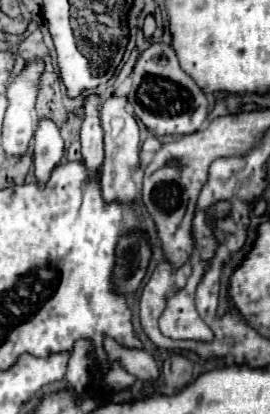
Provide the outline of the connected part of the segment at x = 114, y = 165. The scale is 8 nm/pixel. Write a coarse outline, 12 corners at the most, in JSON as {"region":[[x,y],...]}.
{"region":[[125,96],[101,104],[103,198],[129,204],[139,126]]}

